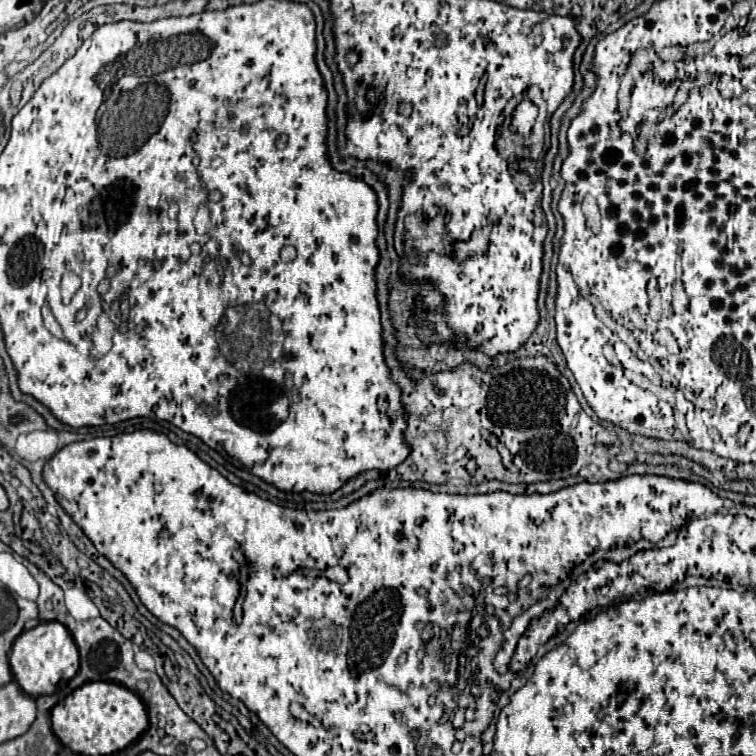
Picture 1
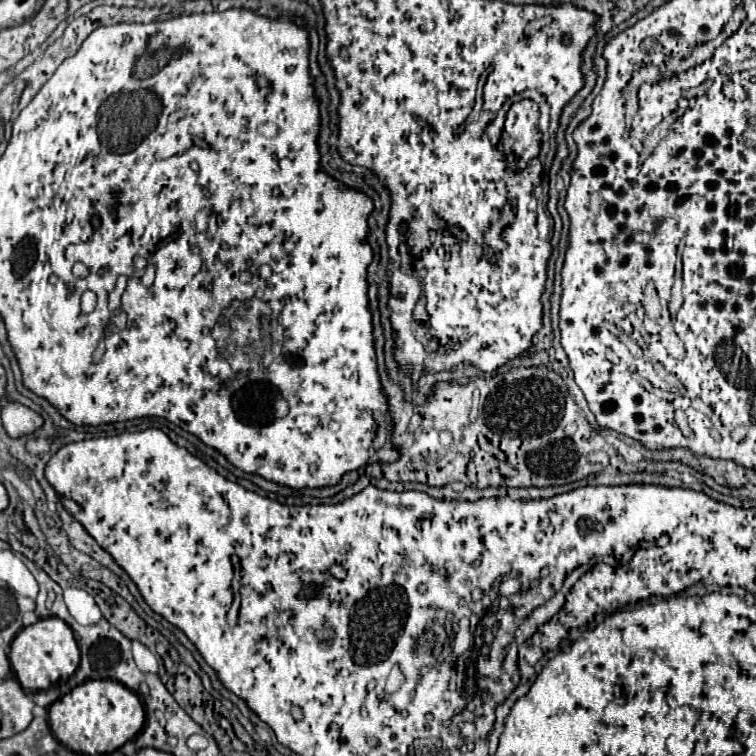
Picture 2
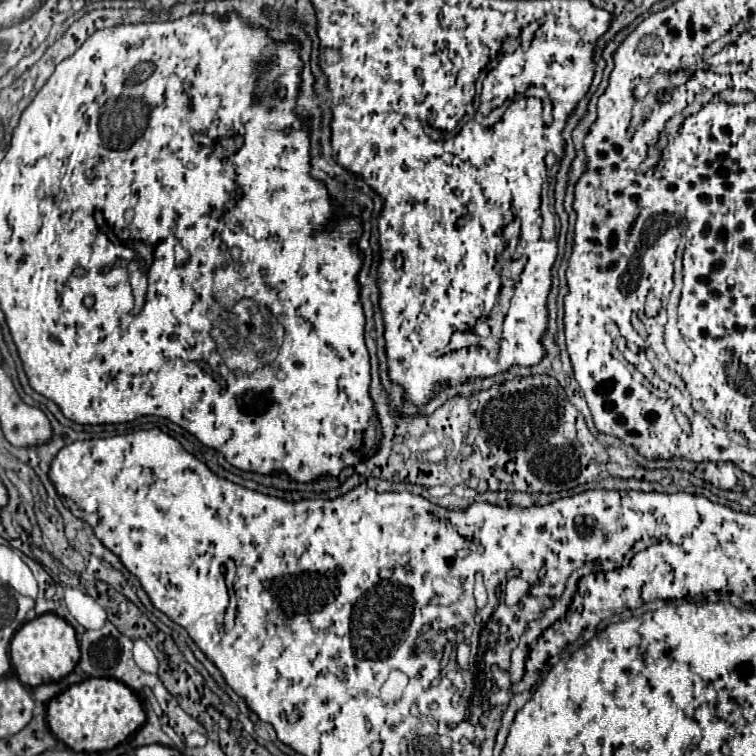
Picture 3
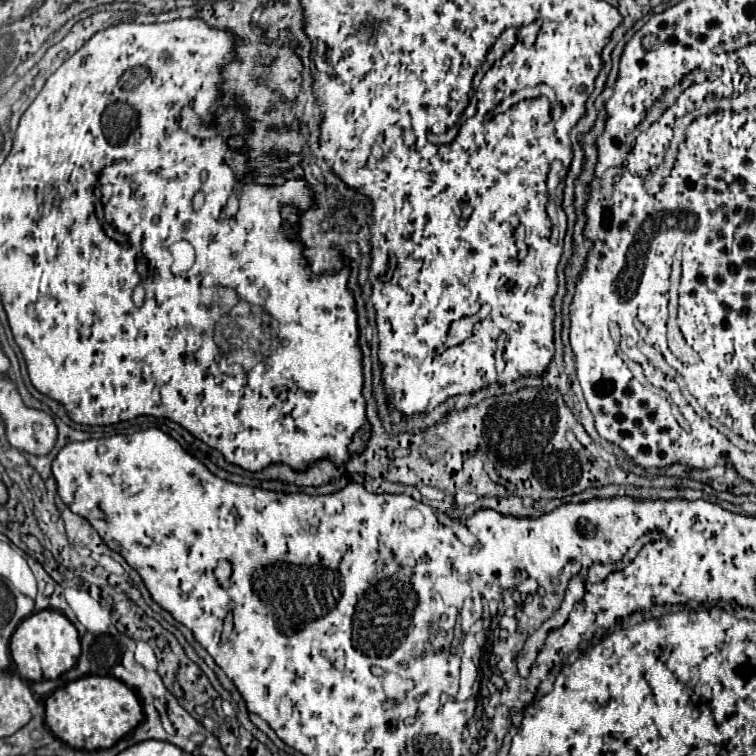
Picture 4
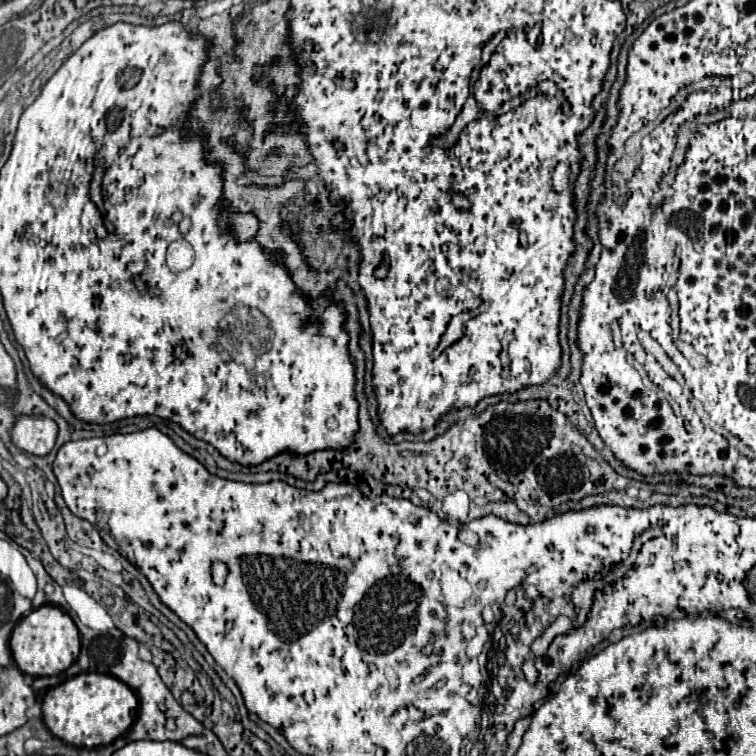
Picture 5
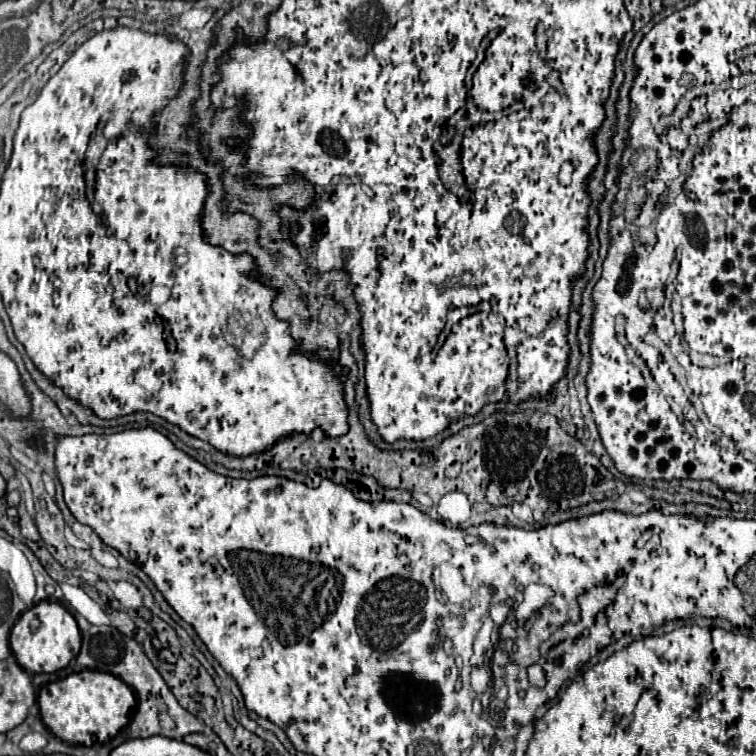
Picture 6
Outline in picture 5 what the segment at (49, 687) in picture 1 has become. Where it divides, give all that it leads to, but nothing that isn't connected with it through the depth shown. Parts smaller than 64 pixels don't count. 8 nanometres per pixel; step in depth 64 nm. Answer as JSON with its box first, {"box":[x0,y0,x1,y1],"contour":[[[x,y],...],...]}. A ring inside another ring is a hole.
{"box":[10,604,80,676],"contour":[[[44,604],[40,608],[34,608],[28,616],[24,616],[16,628],[12,630],[10,638],[10,650],[14,656],[14,662],[18,668],[32,676],[54,676],[64,672],[80,654],[80,632],[74,624],[74,620],[58,606]]]}

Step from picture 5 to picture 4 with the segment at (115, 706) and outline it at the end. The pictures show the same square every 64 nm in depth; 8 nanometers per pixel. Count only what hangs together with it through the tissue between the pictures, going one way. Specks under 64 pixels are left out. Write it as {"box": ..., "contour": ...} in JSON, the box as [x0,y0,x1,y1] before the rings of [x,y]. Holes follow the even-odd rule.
{"box":[46,676,142,750],"contour":[[[84,676],[54,690],[46,700],[46,724],[56,738],[78,750],[100,750],[114,746],[124,734],[136,728],[142,720],[142,706],[136,694],[116,678]]]}

